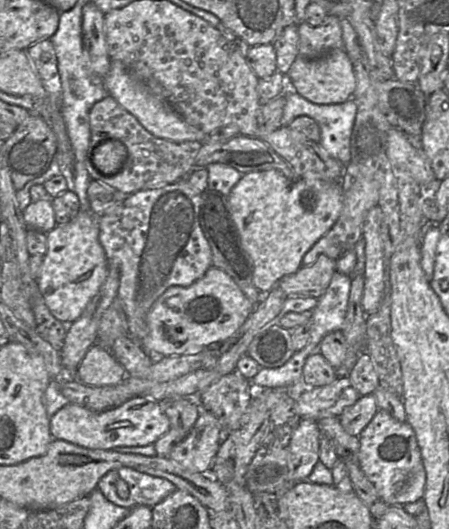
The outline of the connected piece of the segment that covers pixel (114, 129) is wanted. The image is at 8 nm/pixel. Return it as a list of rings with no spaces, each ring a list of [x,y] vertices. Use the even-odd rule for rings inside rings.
[[[111,96],[95,103],[89,112],[90,143],[85,157],[85,167],[92,180],[109,185],[130,195],[136,191],[154,189],[187,178],[196,168],[195,158],[202,146],[200,141],[172,142],[148,132],[138,120]],[[107,140],[118,140],[127,149],[127,159],[119,172],[104,175],[93,165],[93,152]]]

